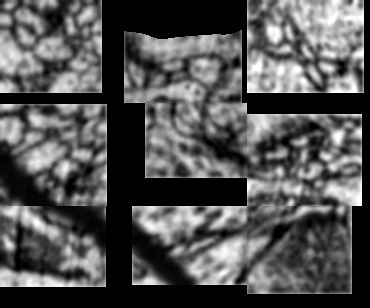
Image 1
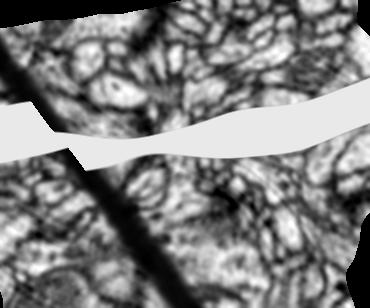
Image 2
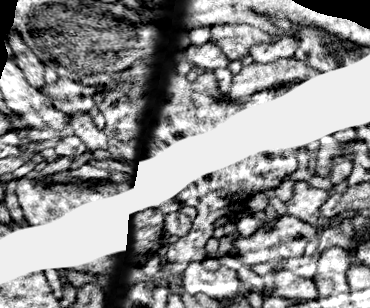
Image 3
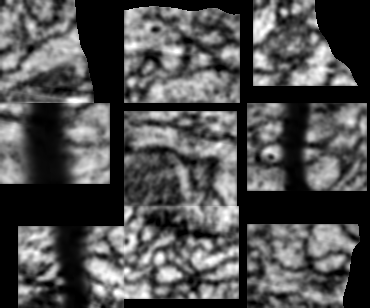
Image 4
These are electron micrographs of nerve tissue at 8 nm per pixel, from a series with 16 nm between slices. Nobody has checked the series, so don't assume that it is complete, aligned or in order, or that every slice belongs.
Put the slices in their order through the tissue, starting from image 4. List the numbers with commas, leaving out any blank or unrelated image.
4, 1, 2, 3

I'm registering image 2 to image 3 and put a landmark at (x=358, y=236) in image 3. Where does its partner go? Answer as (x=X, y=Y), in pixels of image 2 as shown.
(x=333, y=201)

